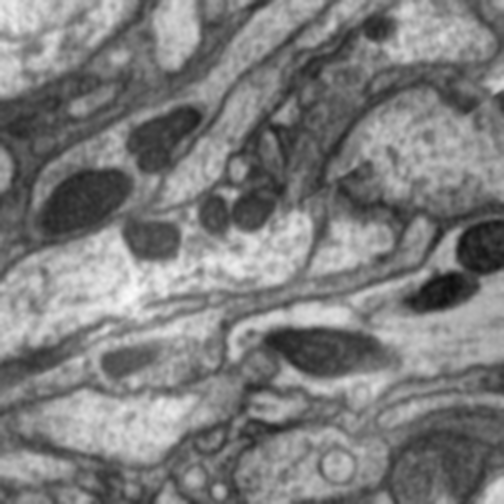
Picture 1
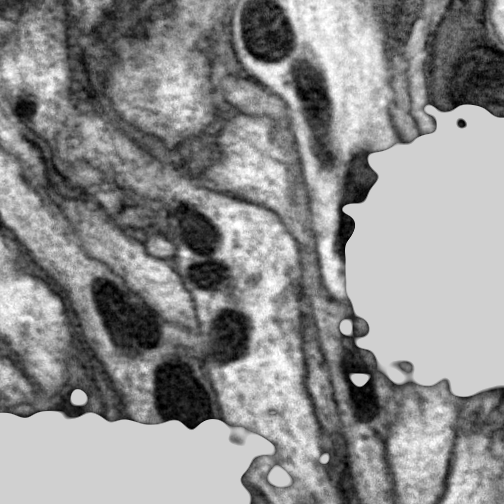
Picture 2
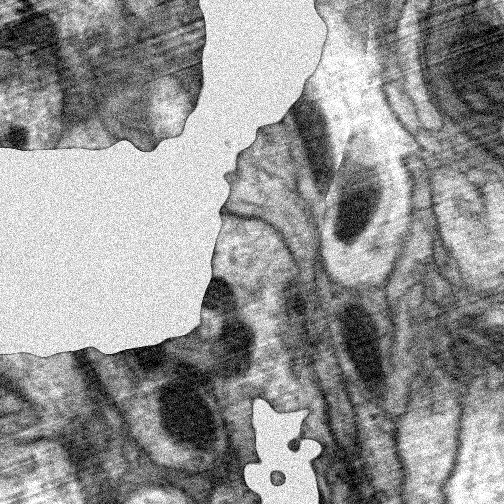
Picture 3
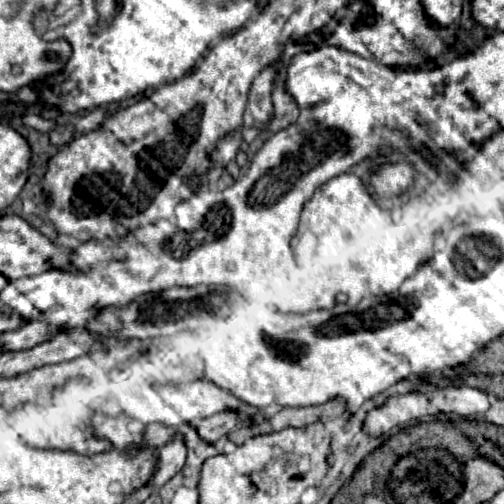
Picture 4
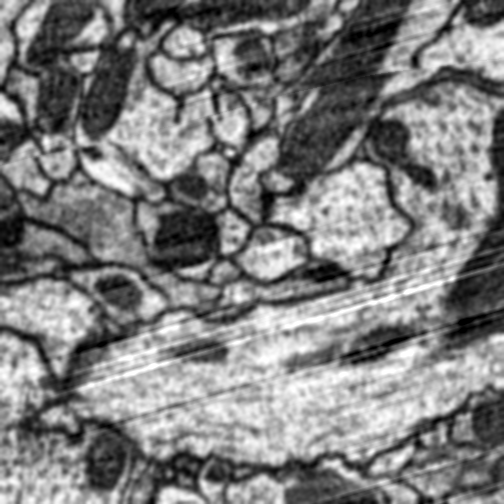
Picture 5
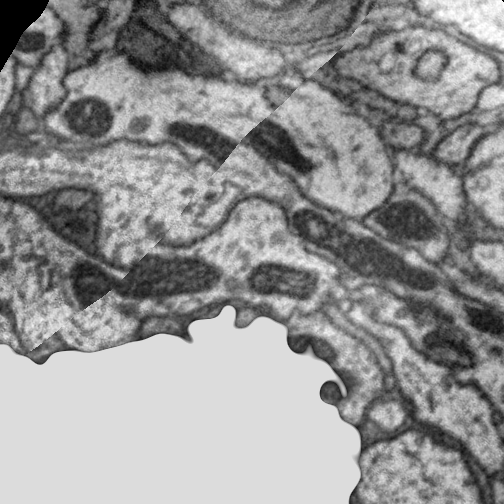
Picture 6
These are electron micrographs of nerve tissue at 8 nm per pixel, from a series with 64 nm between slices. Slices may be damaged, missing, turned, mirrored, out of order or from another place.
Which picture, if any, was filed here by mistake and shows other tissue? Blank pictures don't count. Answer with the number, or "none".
5

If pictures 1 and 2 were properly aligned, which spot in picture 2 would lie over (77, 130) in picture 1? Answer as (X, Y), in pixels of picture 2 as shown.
(114, 406)

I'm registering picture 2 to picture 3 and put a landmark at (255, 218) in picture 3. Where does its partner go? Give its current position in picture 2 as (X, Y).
(258, 203)

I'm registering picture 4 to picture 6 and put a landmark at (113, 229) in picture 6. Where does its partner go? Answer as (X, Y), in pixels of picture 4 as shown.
(363, 202)

